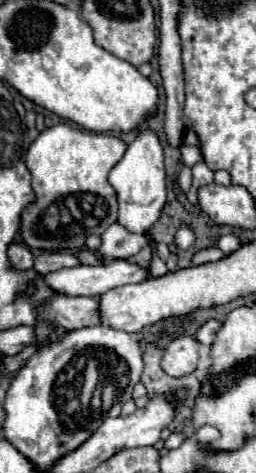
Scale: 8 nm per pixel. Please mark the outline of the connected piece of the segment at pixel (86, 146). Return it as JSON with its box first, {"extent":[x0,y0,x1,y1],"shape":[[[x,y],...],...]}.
{"extent":[20,124,126,252],"shape":[[[58,124],[40,132],[26,154],[26,166],[32,174],[32,190],[36,194],[36,202],[22,212],[20,232],[24,242],[30,248],[54,252],[68,248],[70,252],[78,252],[84,248],[86,236],[100,236],[110,224],[114,224],[118,220],[118,202],[116,190],[108,184],[108,172],[114,168],[114,164],[120,162],[124,152],[126,144],[114,134],[96,133],[69,124]]]}

